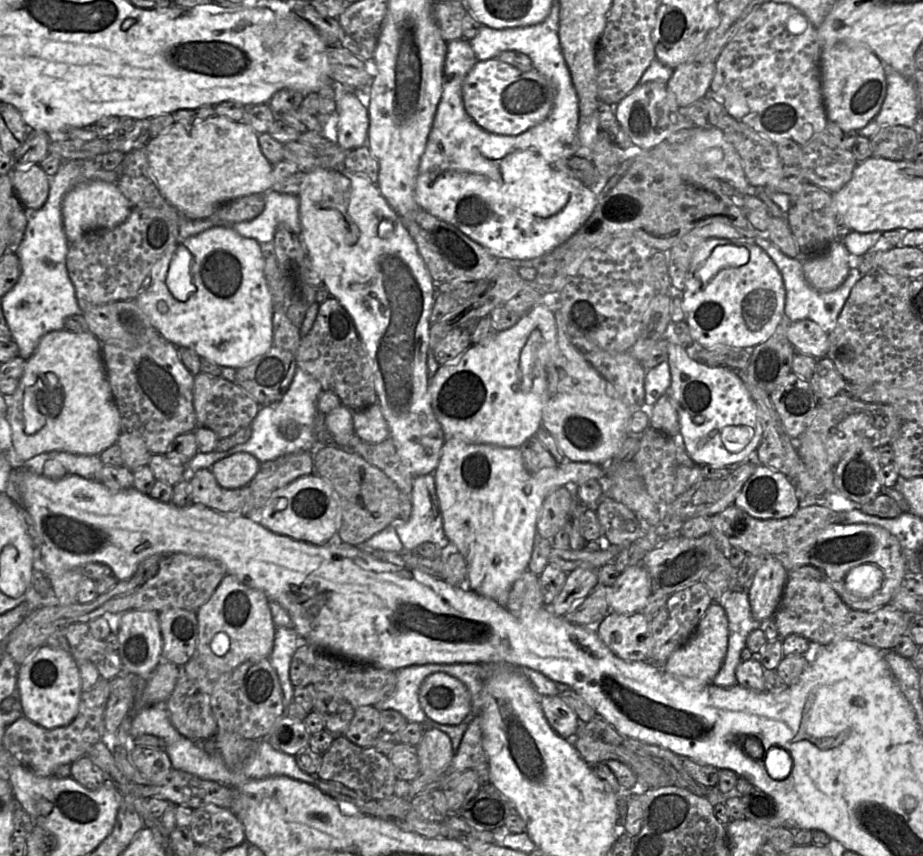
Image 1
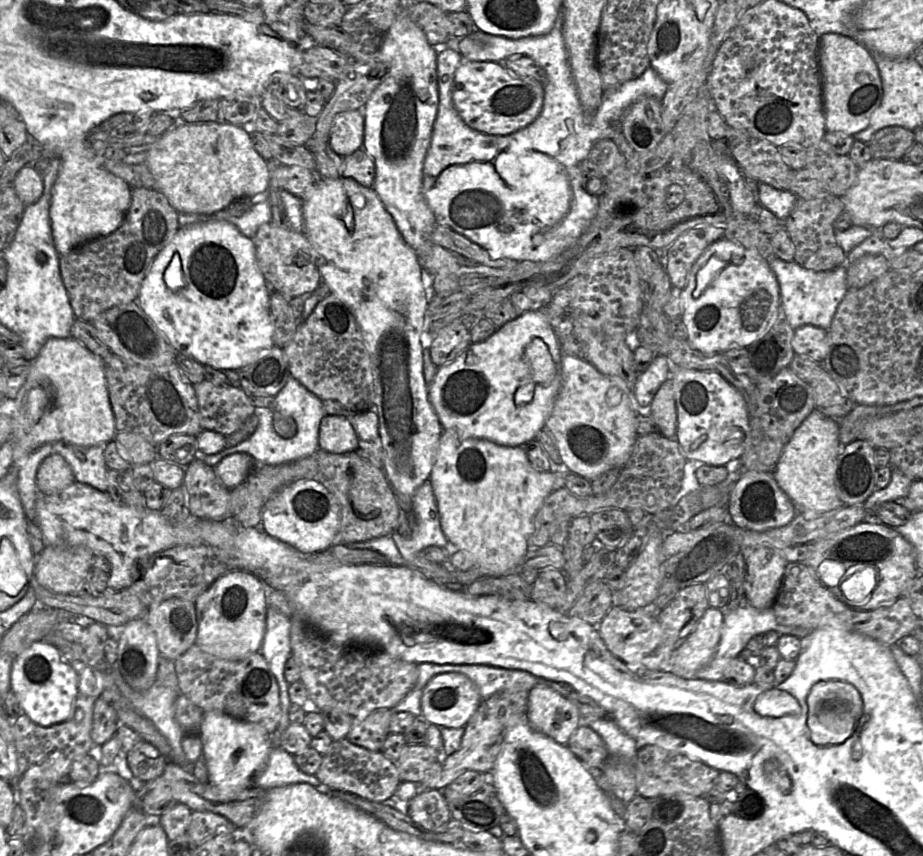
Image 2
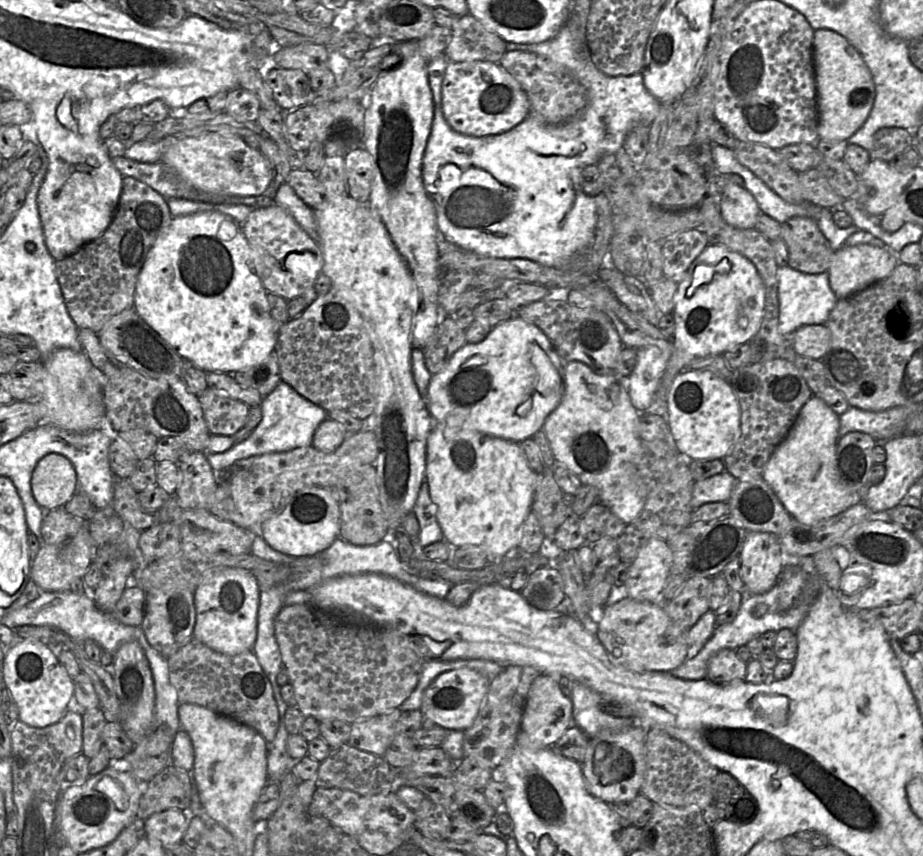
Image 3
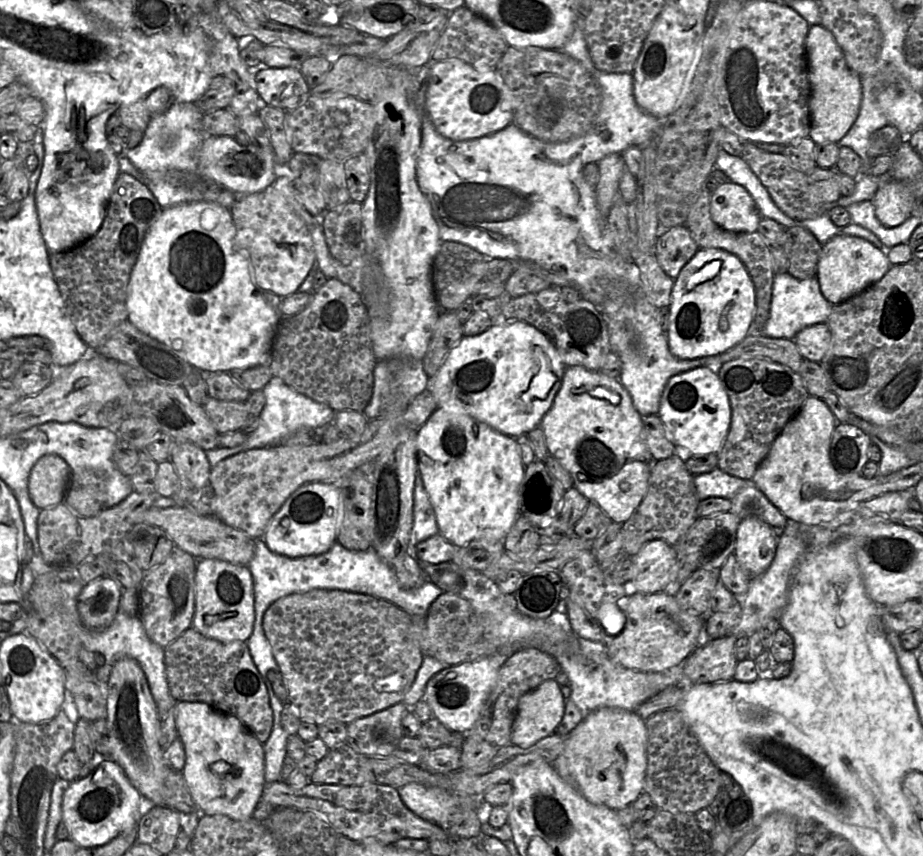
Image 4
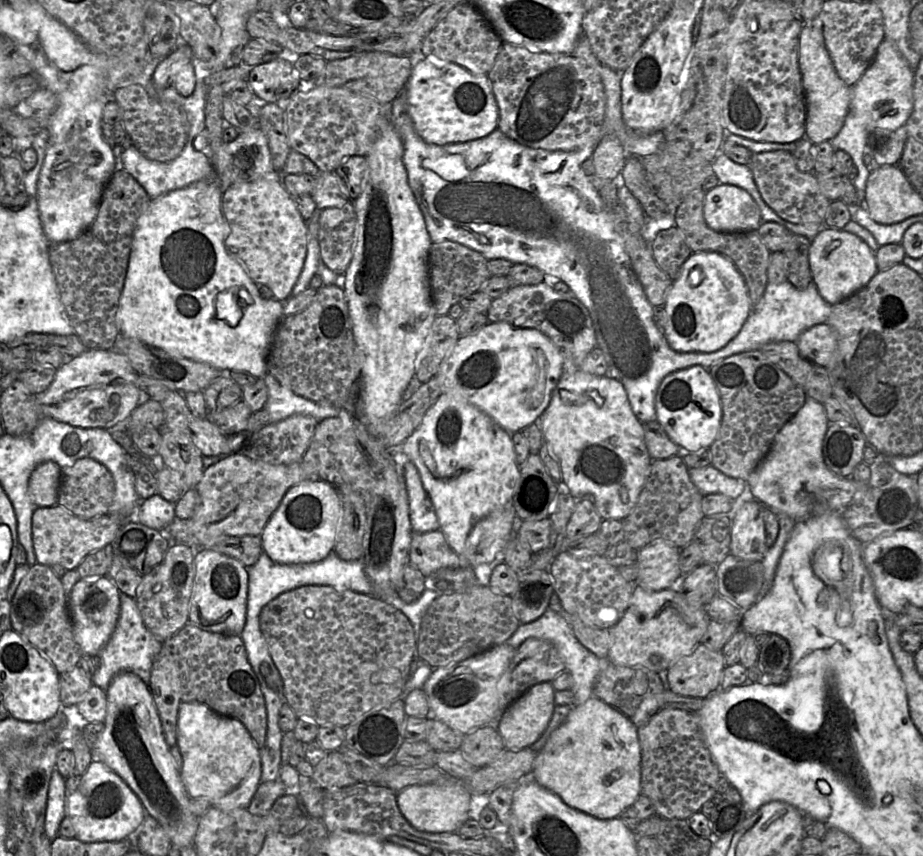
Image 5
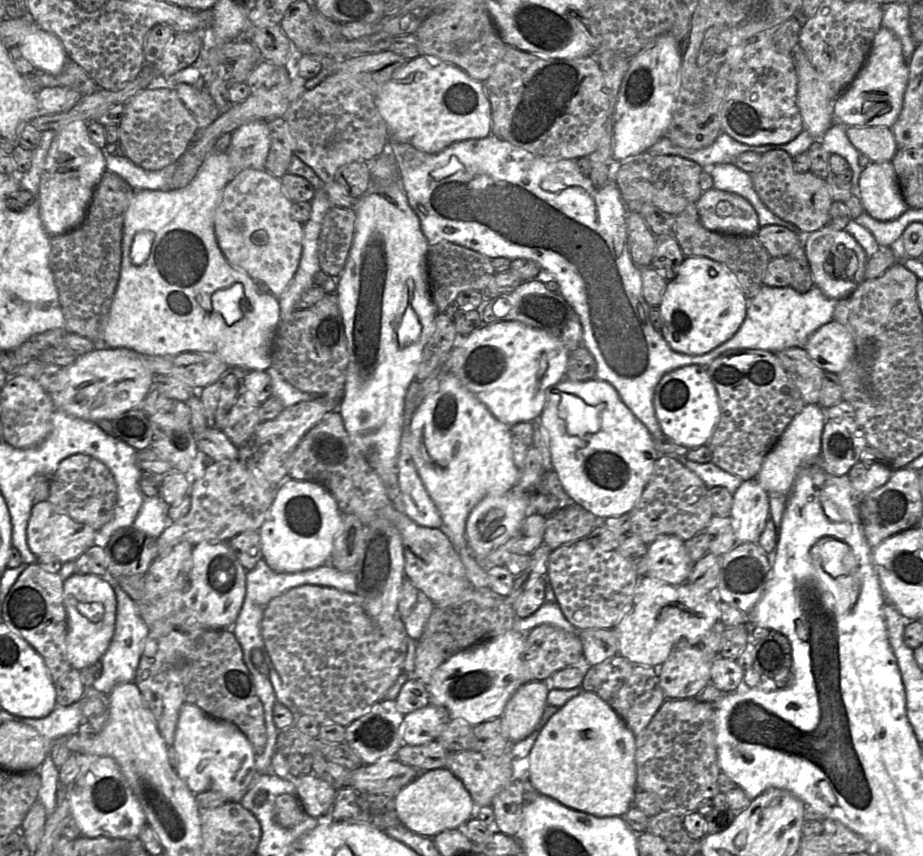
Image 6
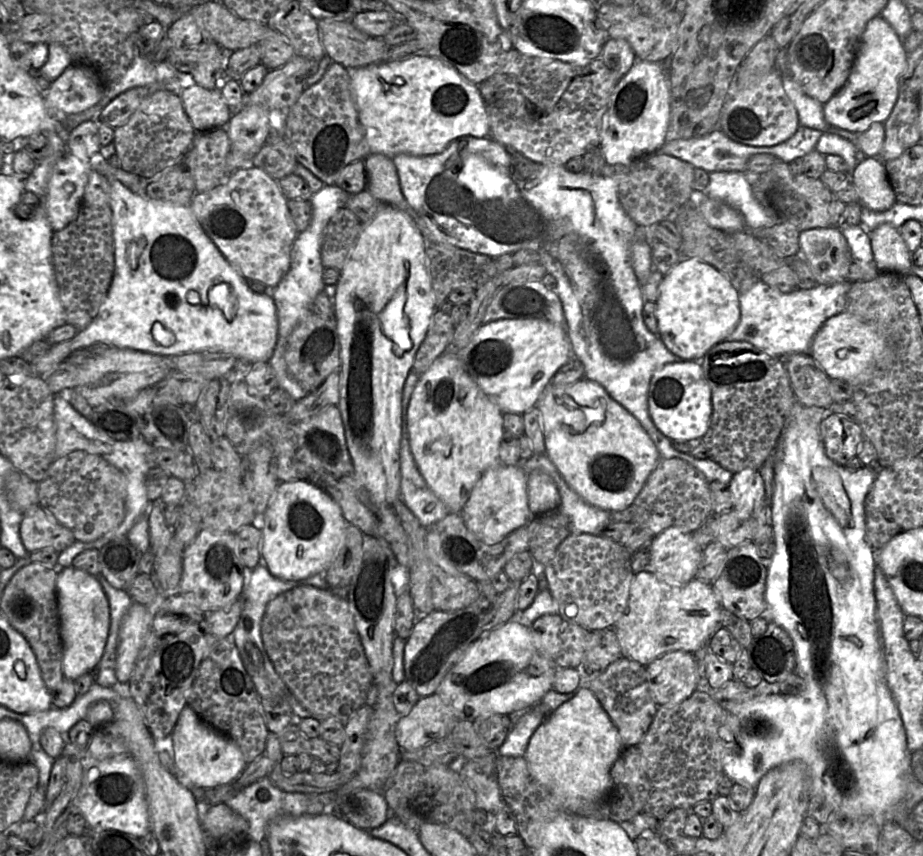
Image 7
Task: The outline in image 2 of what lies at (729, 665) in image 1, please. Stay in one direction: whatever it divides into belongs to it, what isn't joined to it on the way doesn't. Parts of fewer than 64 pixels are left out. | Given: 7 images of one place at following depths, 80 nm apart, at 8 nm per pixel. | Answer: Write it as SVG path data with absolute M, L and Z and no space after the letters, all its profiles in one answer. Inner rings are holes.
M745 597L737 609L732 612L725 612L721 639L717 651L711 661L705 667L696 672L694 679L722 681L724 668L728 661L732 658L738 658L739 653L746 648L748 641L753 636L762 635L767 631L776 631L780 635L790 634L798 637L799 639L811 634L810 630L801 627L790 627L779 624L772 612L772 607L764 610L756 609Z

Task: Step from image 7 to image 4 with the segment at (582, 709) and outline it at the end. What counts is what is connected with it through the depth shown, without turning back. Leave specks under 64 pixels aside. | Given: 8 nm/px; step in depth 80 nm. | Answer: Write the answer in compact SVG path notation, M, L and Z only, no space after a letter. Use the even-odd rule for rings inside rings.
M609 707L597 709L568 734L563 752L552 765L559 776L572 783L589 802L614 811L633 806L645 790L645 720L635 711Z

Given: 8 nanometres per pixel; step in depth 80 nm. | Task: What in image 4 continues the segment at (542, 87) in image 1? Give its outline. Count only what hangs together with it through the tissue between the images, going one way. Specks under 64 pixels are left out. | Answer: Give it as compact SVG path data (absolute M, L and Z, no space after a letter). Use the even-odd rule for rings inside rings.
M455 58L431 63L426 107L440 135L453 141L466 141L493 134L512 123L512 97L495 69L478 71Z

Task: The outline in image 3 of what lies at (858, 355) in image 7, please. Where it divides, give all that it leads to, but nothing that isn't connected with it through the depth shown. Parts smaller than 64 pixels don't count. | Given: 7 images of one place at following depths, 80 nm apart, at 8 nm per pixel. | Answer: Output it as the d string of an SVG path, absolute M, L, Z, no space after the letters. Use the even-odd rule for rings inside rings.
M826 324L804 325L791 336L791 345L797 356L823 360L829 351L831 332Z

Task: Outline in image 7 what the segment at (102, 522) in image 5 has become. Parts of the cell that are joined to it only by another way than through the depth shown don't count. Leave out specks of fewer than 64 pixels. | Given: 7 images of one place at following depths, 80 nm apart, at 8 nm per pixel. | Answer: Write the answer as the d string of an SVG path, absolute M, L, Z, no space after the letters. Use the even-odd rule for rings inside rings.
M39 504L23 514L20 537L29 554L43 549L60 553L76 542L72 531L62 526Z

